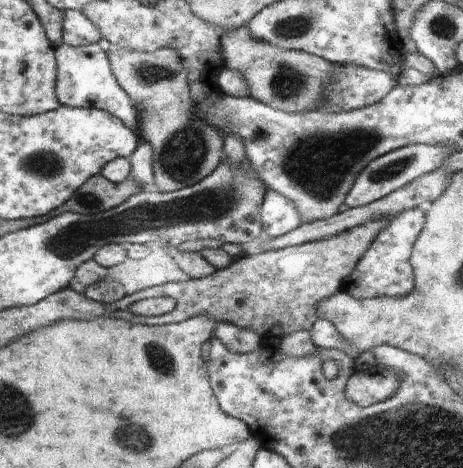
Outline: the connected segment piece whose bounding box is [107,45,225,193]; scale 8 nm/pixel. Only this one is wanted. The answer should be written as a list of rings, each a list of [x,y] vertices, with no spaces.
[[[110,45],[107,57],[116,82],[133,100],[134,106],[138,110],[137,134],[140,140],[148,142],[152,147],[152,166],[158,191],[167,193],[192,186],[214,172],[218,168],[218,164],[225,160],[224,139],[210,124],[196,119],[186,68],[182,64],[179,51],[171,48],[159,48],[154,52],[144,53]]]

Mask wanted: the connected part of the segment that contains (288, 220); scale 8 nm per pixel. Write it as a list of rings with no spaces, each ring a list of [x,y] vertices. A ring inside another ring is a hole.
[[[268,190],[261,206],[262,228],[272,237],[284,235],[302,224],[298,208],[278,194],[276,190]]]

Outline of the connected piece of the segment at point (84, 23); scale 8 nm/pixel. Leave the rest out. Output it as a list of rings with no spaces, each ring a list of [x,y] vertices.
[[[64,11],[64,20],[62,20],[62,40],[64,43],[79,47],[96,44],[101,37],[100,30],[82,12]]]

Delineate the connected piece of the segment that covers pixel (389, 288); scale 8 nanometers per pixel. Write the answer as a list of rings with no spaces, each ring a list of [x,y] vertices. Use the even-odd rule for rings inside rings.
[[[419,207],[402,211],[394,220],[390,220],[378,232],[370,248],[364,252],[364,256],[358,260],[352,274],[341,282],[339,290],[345,291],[358,300],[378,296],[400,298],[410,294],[414,290],[414,273],[409,260],[415,240],[424,226],[424,220],[426,220],[426,213]]]

